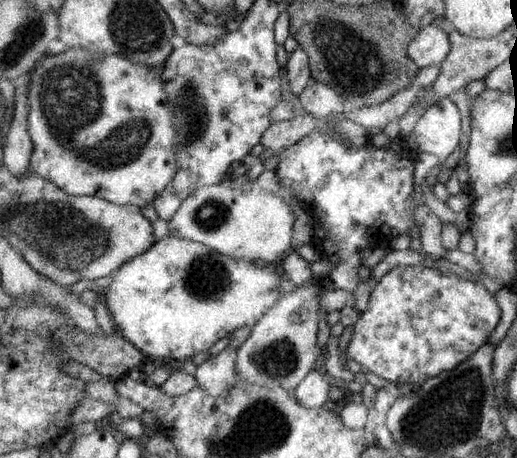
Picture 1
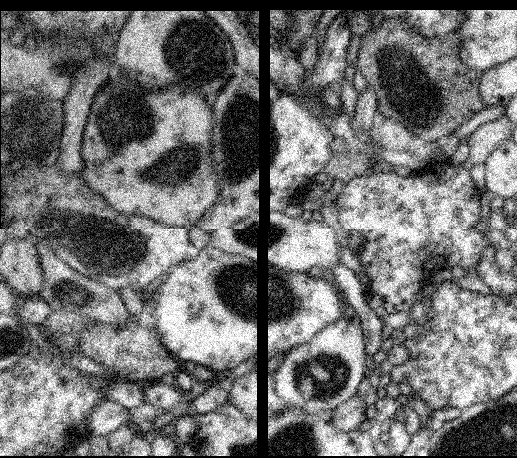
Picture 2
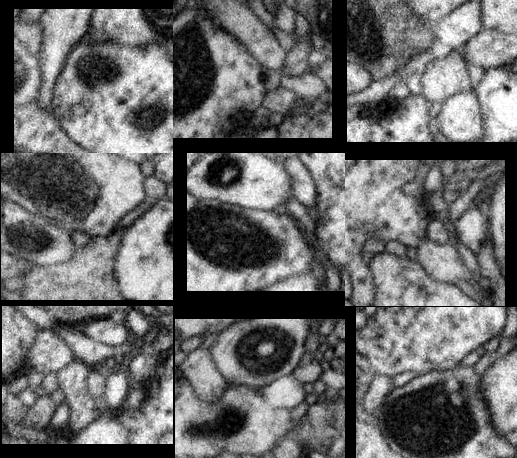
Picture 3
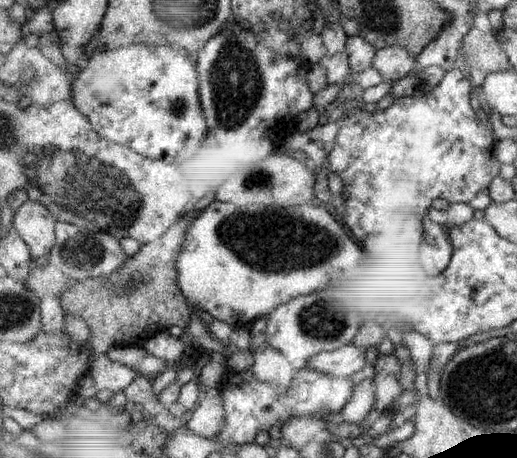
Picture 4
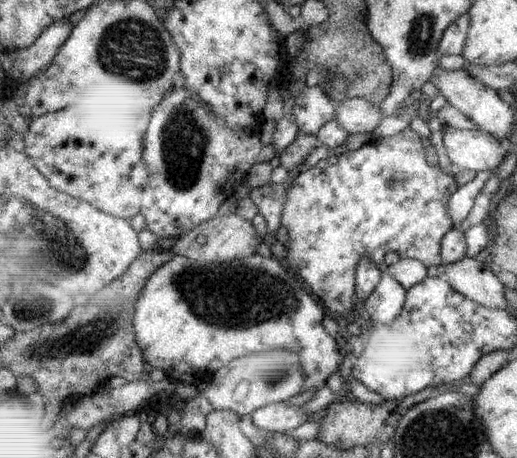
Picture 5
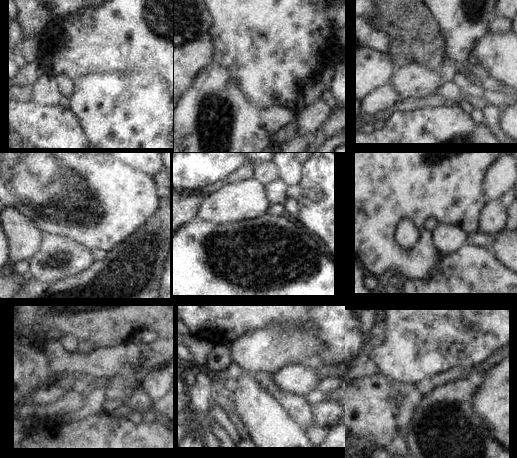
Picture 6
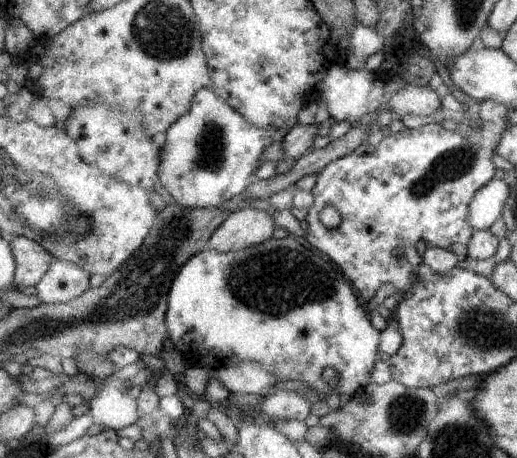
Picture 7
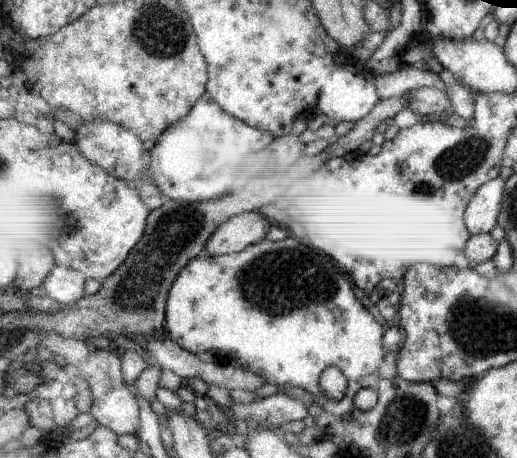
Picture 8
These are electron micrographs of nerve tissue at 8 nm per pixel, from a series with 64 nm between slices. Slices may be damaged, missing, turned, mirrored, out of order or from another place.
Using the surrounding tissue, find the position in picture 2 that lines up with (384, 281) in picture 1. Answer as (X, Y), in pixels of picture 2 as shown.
(436, 305)

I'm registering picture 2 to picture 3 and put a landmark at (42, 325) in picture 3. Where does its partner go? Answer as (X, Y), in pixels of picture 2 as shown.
(87, 390)

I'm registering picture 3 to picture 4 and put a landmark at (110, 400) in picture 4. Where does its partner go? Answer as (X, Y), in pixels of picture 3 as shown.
(40, 379)

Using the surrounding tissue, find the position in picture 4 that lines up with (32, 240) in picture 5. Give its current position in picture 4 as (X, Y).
(79, 188)

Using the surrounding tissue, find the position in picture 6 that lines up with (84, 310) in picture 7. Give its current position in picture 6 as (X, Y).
(79, 287)

